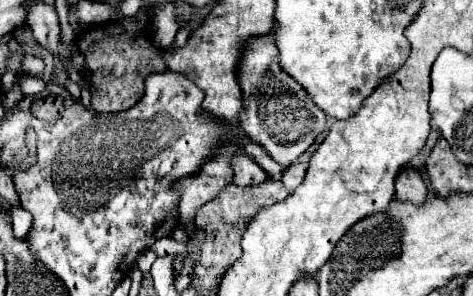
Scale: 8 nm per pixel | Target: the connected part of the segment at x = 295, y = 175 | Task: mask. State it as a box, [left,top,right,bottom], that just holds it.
[283,162,309,192]

